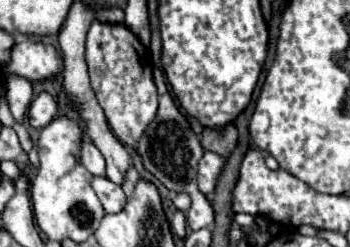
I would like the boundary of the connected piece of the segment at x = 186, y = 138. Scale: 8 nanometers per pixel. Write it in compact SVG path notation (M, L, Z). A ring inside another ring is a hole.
M159 68L153 70L153 80L155 80L155 86L159 90L159 110L157 110L155 120L147 126L145 134L141 136L139 146L137 146L137 154L141 156L143 168L151 176L155 176L163 186L167 186L167 190L177 192L177 194L181 194L181 192L189 194L191 208L187 212L187 226L191 230L211 228L213 226L213 208L211 208L211 202L197 188L197 166L199 166L199 160L201 160L205 150L201 146L199 136L191 130L187 116L183 116L179 112L177 104L173 102L171 94L169 94L169 90L165 86L163 72Z

